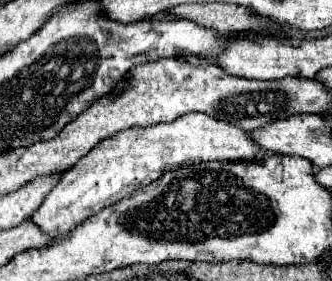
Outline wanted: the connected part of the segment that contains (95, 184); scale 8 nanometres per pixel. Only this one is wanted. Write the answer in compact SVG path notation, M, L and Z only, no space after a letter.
M201 112L183 114L173 122L153 124L145 128L127 128L103 140L71 170L67 170L67 174L59 178L57 186L45 196L45 200L29 220L57 242L67 238L81 222L85 222L101 208L107 208L133 194L141 186L155 182L169 170L187 168L207 160L253 160L257 152L259 146L255 146L247 138L247 132L239 130L239 126L209 118Z

